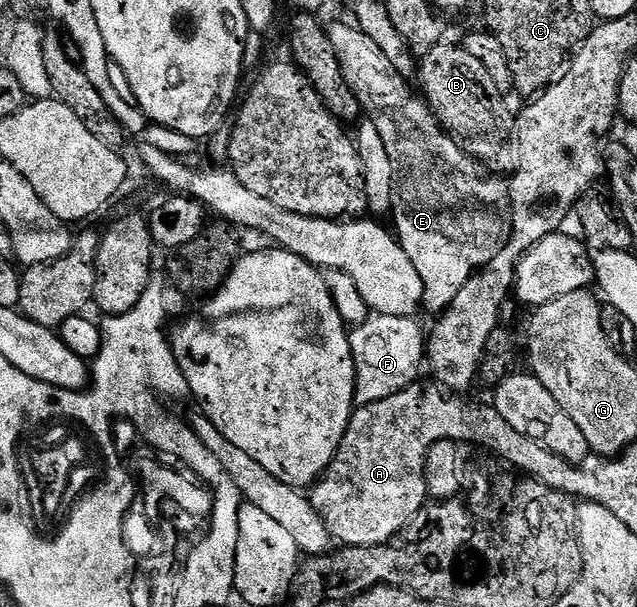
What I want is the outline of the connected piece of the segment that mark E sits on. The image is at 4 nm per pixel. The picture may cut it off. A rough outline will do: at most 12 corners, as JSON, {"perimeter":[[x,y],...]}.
{"perimeter":[[329,24],[437,317],[514,233],[510,183],[357,25]]}

